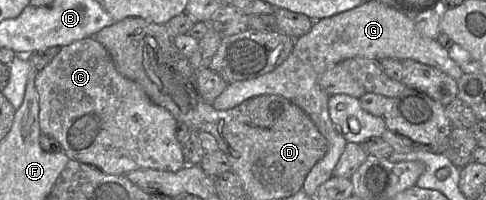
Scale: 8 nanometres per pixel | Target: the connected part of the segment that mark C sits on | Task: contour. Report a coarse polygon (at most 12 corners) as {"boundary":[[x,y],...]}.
{"boundary":[[93,37],[36,73],[41,131],[108,175],[186,165]]}

